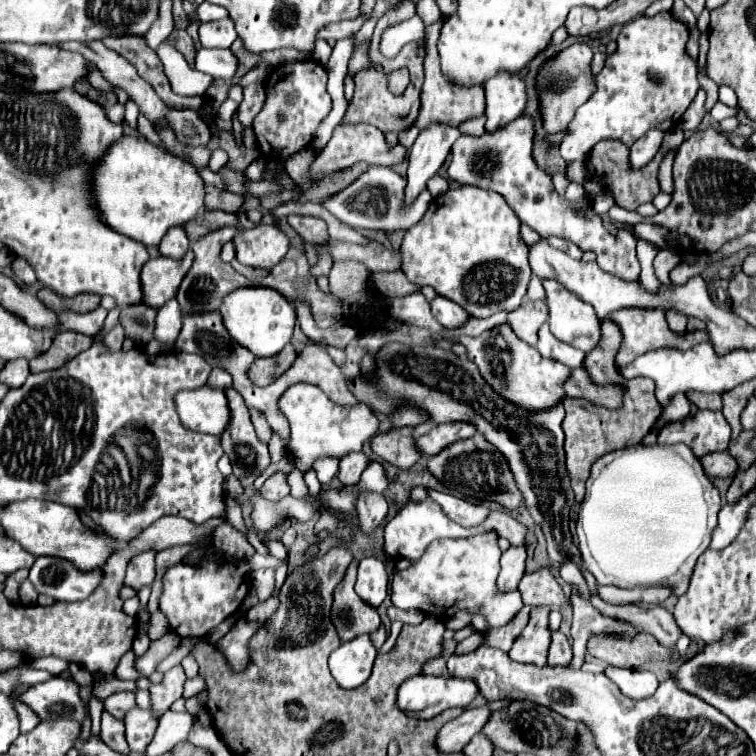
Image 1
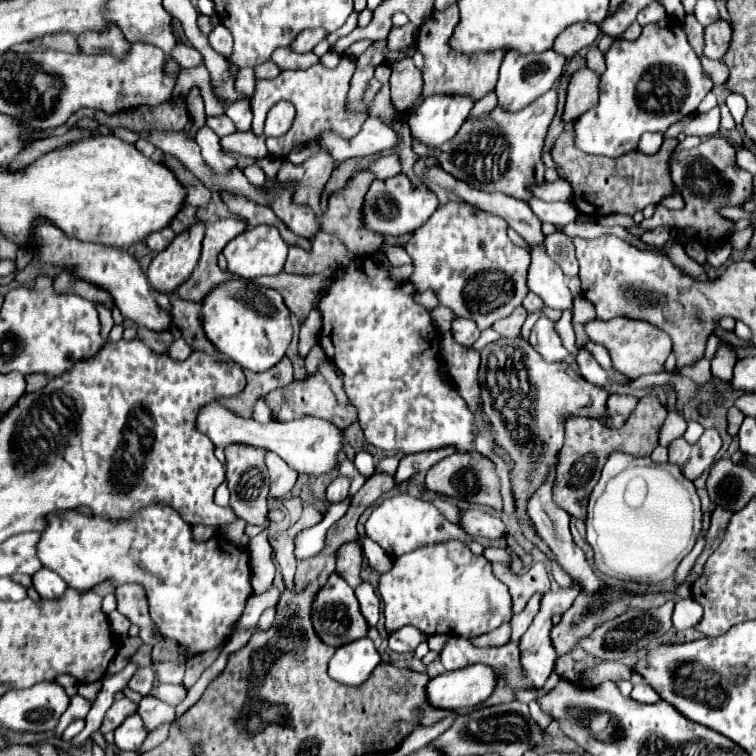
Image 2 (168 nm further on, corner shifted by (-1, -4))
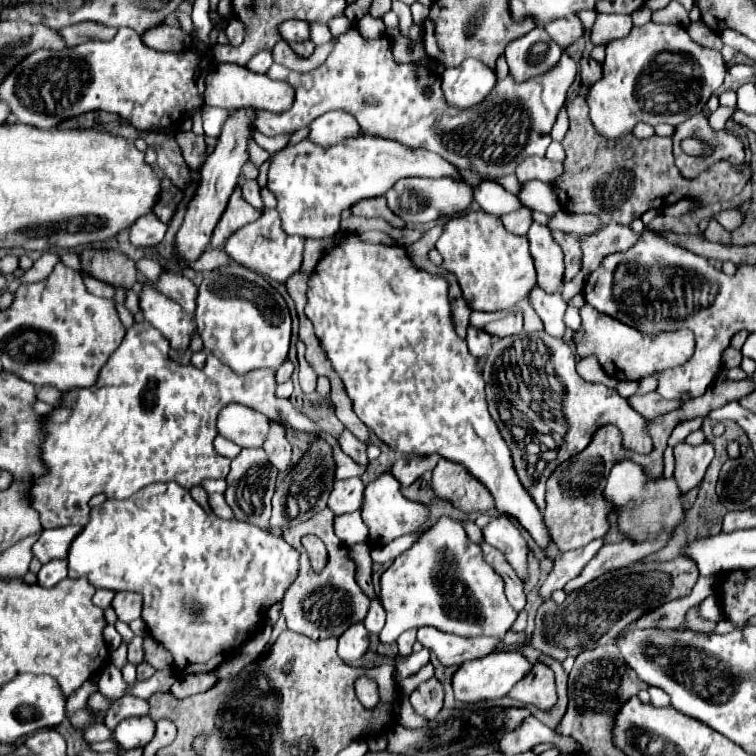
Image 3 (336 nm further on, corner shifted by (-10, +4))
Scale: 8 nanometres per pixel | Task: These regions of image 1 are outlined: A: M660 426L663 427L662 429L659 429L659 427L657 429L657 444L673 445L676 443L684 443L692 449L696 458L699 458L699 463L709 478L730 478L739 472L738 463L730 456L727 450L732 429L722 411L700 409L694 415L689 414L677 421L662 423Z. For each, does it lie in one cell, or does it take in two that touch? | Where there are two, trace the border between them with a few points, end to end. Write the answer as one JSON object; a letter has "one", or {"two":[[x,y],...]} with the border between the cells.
{"A":{"two":[[726,450],[706,452],[698,457]]}}

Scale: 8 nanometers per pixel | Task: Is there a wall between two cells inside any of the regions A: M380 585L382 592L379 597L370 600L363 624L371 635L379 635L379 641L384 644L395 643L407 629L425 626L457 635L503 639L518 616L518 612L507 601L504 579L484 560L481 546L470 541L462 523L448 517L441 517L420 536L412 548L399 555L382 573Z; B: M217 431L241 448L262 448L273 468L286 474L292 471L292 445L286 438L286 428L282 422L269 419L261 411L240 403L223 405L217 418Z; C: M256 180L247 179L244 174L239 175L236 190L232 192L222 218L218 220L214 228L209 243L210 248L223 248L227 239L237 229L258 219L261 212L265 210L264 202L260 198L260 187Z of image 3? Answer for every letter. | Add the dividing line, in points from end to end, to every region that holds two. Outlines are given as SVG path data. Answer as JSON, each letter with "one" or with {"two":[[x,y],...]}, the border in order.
{"A":{"two":[[379,597],[386,616],[379,634]]},"B":{"two":[[271,420],[268,434],[261,447]]},"C":{"two":[[236,189],[247,201],[260,212]]}}

